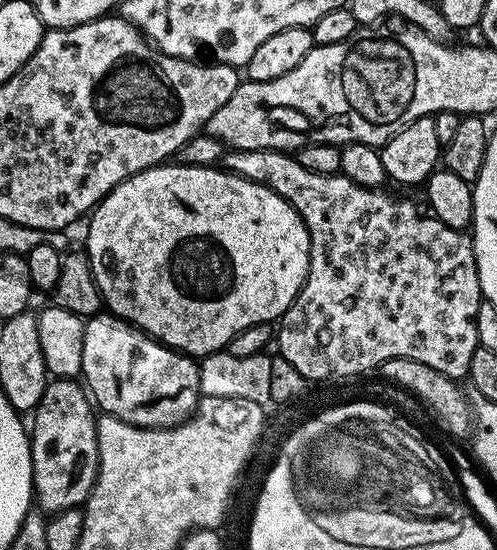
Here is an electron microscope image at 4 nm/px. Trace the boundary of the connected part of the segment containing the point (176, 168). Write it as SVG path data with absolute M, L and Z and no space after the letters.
M176 162L156 164L155 167L143 170L112 188L97 203L88 220L89 229L85 232L83 251L89 257L89 269L104 307L121 320L146 332L153 339L160 340L168 348L176 348L177 351L194 358L204 358L210 352L222 351L231 342L231 338L247 330L247 326L267 324L284 316L285 311L292 306L293 299L299 294L309 269L309 235L301 215L283 197L275 194L267 186L251 182L233 172L226 172L220 166L204 168Z

